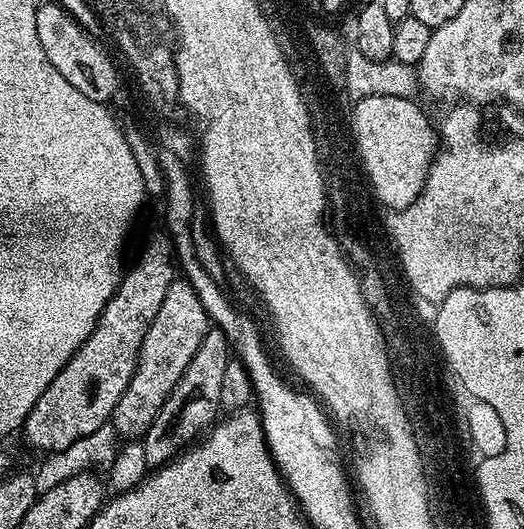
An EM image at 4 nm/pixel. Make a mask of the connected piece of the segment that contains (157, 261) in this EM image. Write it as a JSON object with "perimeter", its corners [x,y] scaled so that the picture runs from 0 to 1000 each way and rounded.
{"perimeter":[[[303,437],[273,467],[263,495],[242,516],[239,510],[231,518],[225,544],[219,546],[214,565],[206,565],[183,620],[172,628],[162,648],[145,662],[141,677],[118,696],[115,709],[107,709],[107,716],[92,724],[84,747],[69,754],[61,777],[50,786],[38,819],[40,824],[50,824],[50,834],[61,847],[84,849],[82,853],[97,856],[111,854],[118,847],[135,845],[149,830],[174,822],[216,790],[221,762],[229,758],[229,747],[237,747],[256,707],[256,690],[263,682],[263,665],[275,645],[275,633],[290,603],[298,603],[298,588],[305,588],[305,573],[313,573],[313,556],[321,552],[321,543],[328,543],[334,527],[332,456],[315,439]]]}

